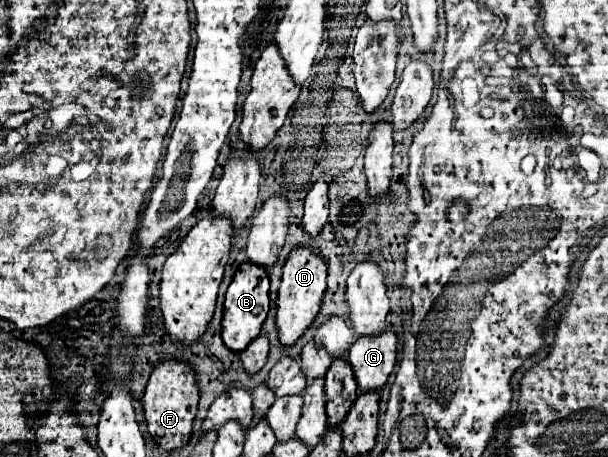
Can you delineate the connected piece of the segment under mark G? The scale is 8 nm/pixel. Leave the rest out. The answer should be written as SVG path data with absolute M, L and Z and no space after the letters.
M388 325L378 335L364 335L356 339L348 353L348 363L354 369L360 391L380 389L396 363L396 333Z

